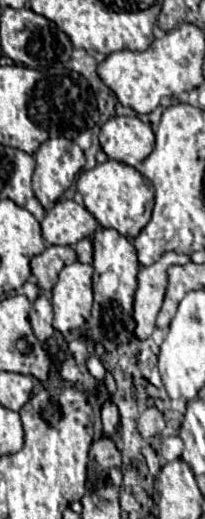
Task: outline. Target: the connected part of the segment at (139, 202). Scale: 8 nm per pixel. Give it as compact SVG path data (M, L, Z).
M105 161L89 171L83 171L77 179L77 191L83 197L87 211L101 223L101 227L117 229L129 241L133 241L139 231L149 223L153 211L153 187L151 183L131 165L121 161Z

